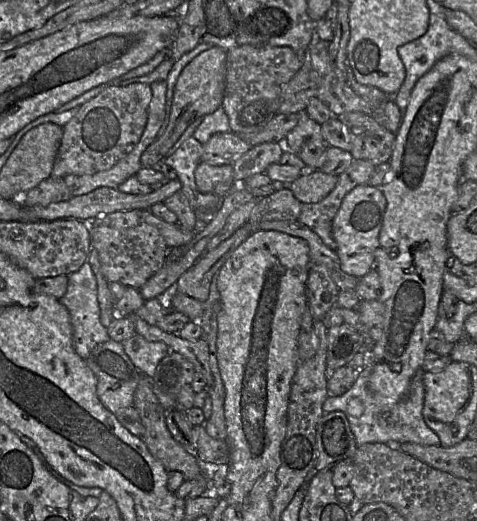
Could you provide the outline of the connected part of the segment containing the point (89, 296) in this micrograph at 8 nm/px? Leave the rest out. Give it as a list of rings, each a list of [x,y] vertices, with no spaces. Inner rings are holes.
[[[88,261],[78,271],[68,275],[66,293],[59,300],[70,314],[73,327],[73,347],[76,353],[85,360],[95,347],[110,339],[107,328],[103,326],[100,320],[101,312],[97,298],[97,281]]]

